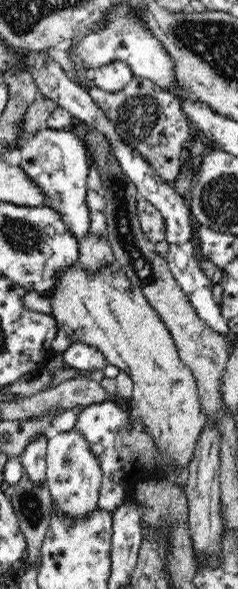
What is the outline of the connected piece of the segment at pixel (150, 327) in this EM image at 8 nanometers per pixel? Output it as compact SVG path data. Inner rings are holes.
M77 260L73 264L66 266L64 269L59 269L56 273L53 273L52 279L54 282L54 287L52 288L50 293L43 293L39 291L28 291L25 294L25 296L23 296L23 303L25 303L27 307L31 307L31 309L33 310L41 311L42 313L48 314L49 316L53 316L53 318L55 318L57 323L63 323L63 327L65 327L65 333L71 333L71 336L73 336L74 338L73 342L71 343L74 343L75 341L81 341L91 346L94 346L95 348L99 349L102 352L102 355L106 359L107 364L113 364L113 366L118 366L121 371L125 371L127 374L129 374L129 376L131 376L131 378L133 379L133 383L134 383L134 392L133 392L133 395L131 396L131 403L137 405L137 409L139 409L139 415L143 417L143 423L147 425L147 432L153 433L153 435L155 435L155 441L157 441L157 445L159 445L159 449L161 449L161 453L165 455L165 459L175 459L175 463L177 463L177 465L187 465L188 462L190 461L190 458L192 457L193 451L195 450L195 443L196 443L197 437L199 436L201 429L204 427L204 424L206 423L206 420L208 419L207 411L205 411L205 409L203 409L203 405L201 405L201 399L199 399L198 385L197 385L197 379L195 379L195 375L193 375L192 370L189 367L187 367L187 365L180 359L176 344L174 343L174 340L172 339L169 329L164 325L164 322L159 318L157 311L149 304L149 301L145 298L145 295L142 293L142 290L138 288L137 286L133 286L133 284L129 280L129 277L122 276L121 271L113 271L113 267L111 266L111 263L105 265L104 267L101 267L100 269L95 269L94 271L91 271L91 269L85 269L85 267L83 267L83 264L79 263L79 260Z

